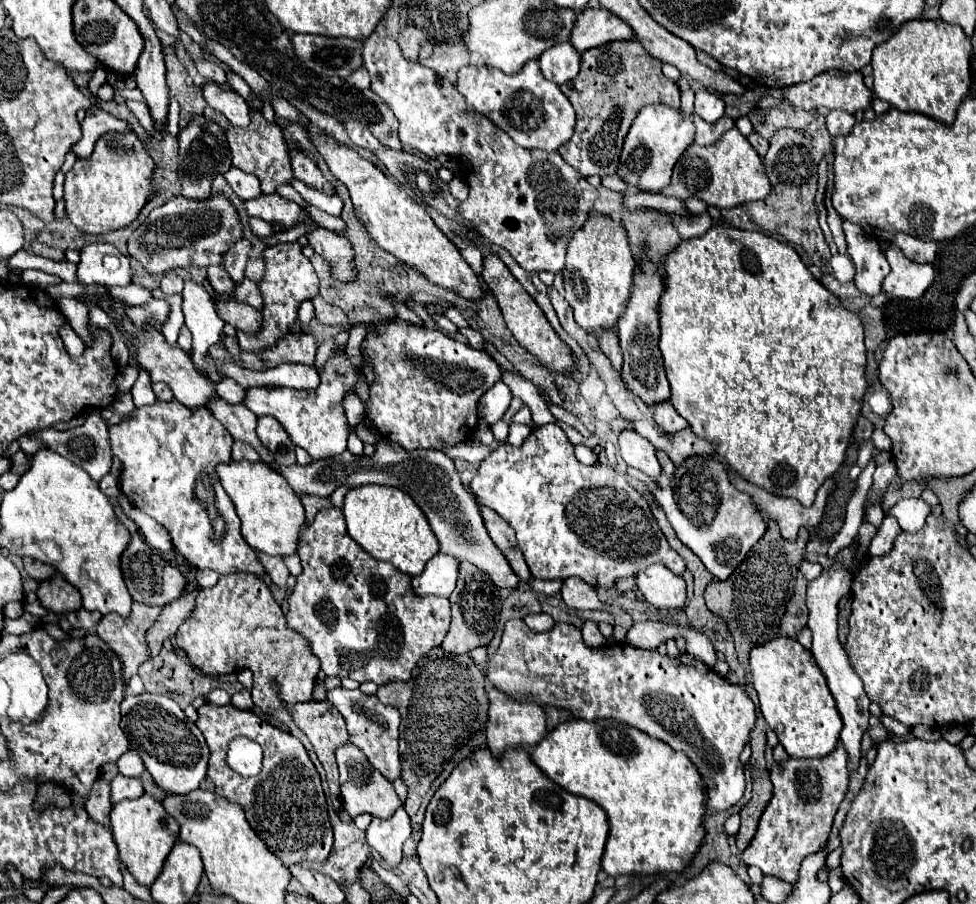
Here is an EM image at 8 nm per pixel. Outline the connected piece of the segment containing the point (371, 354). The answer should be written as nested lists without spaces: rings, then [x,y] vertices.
[[[405,321],[375,323],[379,333],[365,339],[365,355],[371,359],[375,369],[375,383],[369,387],[369,407],[365,415],[373,419],[375,427],[391,441],[399,443],[403,449],[439,449],[455,447],[465,443],[479,425],[479,399],[501,381],[501,367],[479,349],[473,349],[467,343],[455,341],[441,331],[431,331],[427,327],[409,325]]]

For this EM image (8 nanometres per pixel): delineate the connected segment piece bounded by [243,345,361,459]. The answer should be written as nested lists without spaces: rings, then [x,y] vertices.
[[[345,345],[335,347],[335,355],[327,359],[323,367],[317,369],[321,383],[313,391],[303,389],[285,389],[285,387],[249,387],[245,391],[243,405],[251,409],[257,417],[271,415],[279,419],[283,429],[289,433],[291,441],[303,447],[313,459],[325,459],[331,455],[341,455],[347,449],[347,437],[351,433],[351,425],[347,423],[343,411],[343,399],[349,391],[355,391],[355,383],[361,373],[345,353]]]

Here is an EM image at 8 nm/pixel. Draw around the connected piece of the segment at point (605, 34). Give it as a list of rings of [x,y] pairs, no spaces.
[[[589,7],[581,11],[575,17],[575,25],[571,29],[571,43],[579,53],[609,41],[623,41],[623,39],[633,39],[631,27],[603,7],[601,9]]]

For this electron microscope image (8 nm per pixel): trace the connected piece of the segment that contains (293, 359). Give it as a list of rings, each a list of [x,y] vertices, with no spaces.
[[[289,333],[279,339],[273,349],[267,349],[263,353],[247,353],[235,343],[235,339],[227,339],[225,335],[221,337],[221,341],[231,351],[231,355],[243,359],[247,369],[269,369],[281,363],[313,365],[317,351],[317,339],[309,333]]]

